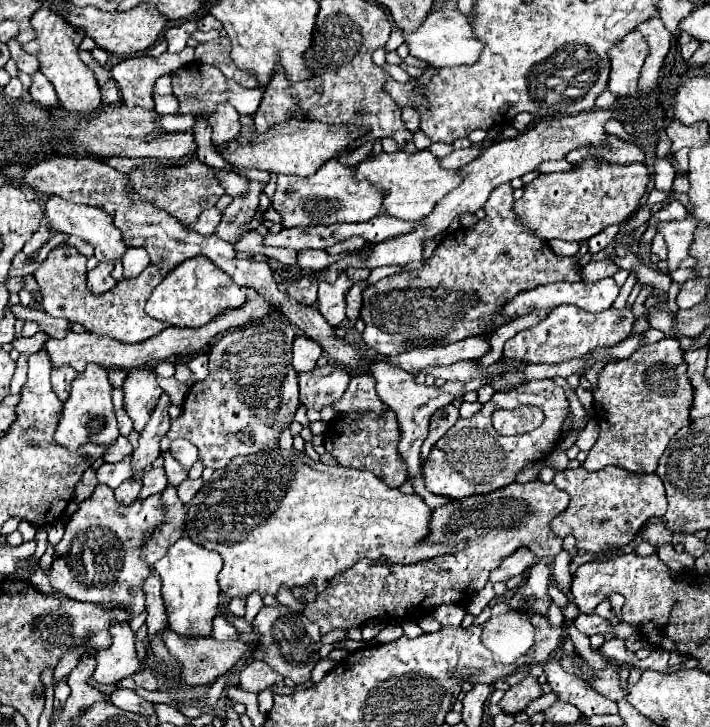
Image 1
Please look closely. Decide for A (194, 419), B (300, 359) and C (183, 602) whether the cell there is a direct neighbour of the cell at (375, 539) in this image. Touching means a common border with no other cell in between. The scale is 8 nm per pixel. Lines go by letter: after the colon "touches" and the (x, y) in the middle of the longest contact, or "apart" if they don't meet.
A: touches (246, 454)
B: apart
C: touches (214, 551)

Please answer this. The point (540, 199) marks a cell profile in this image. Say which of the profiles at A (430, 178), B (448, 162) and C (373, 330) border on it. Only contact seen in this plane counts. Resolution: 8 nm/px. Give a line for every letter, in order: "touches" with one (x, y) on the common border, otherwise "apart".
A: apart
B: apart
C: touches (524, 226)

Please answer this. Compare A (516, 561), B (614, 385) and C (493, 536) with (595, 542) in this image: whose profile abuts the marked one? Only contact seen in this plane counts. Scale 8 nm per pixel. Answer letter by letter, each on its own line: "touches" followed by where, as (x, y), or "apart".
A: apart
B: touches (618, 467)
C: touches (559, 513)

